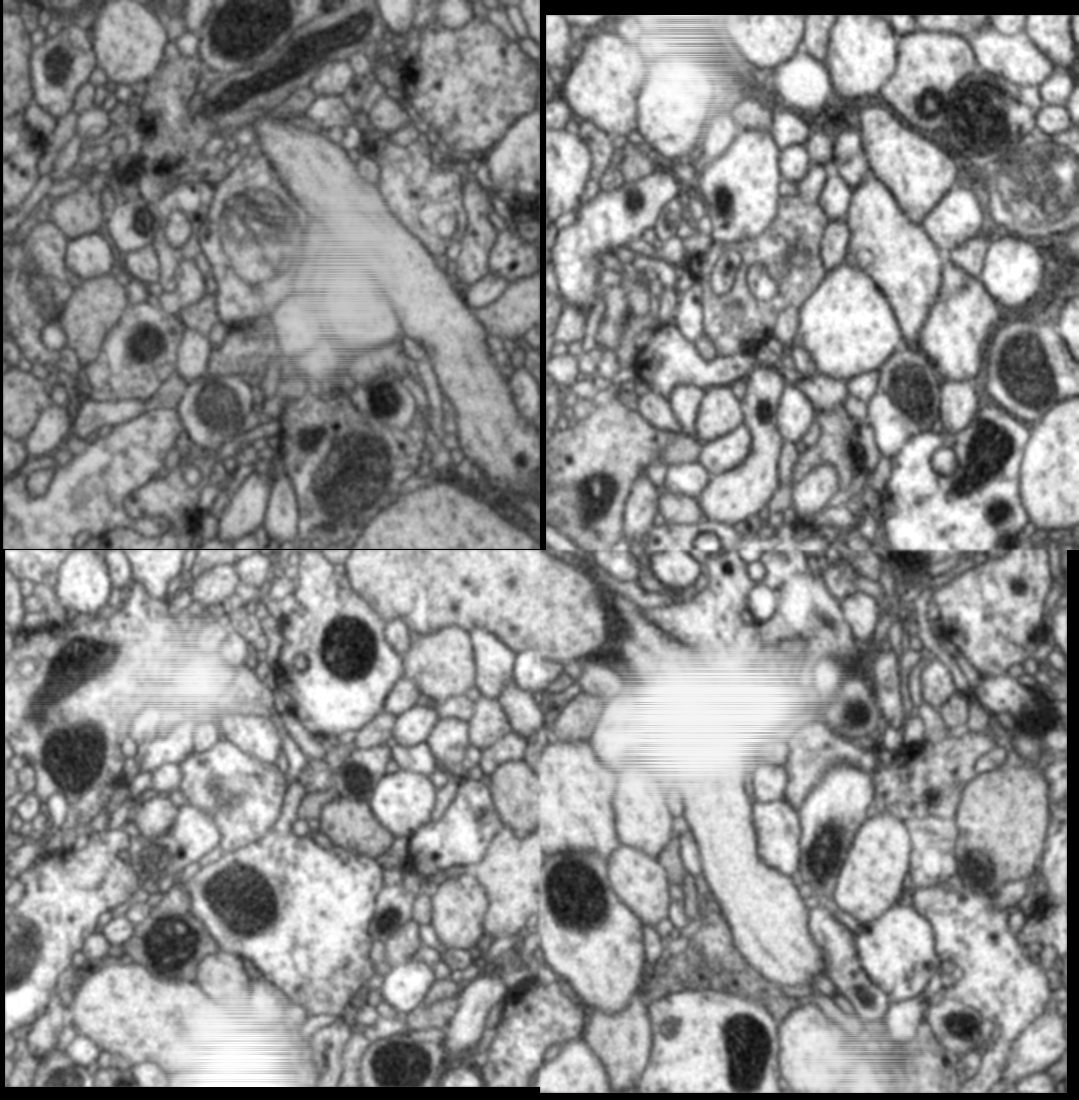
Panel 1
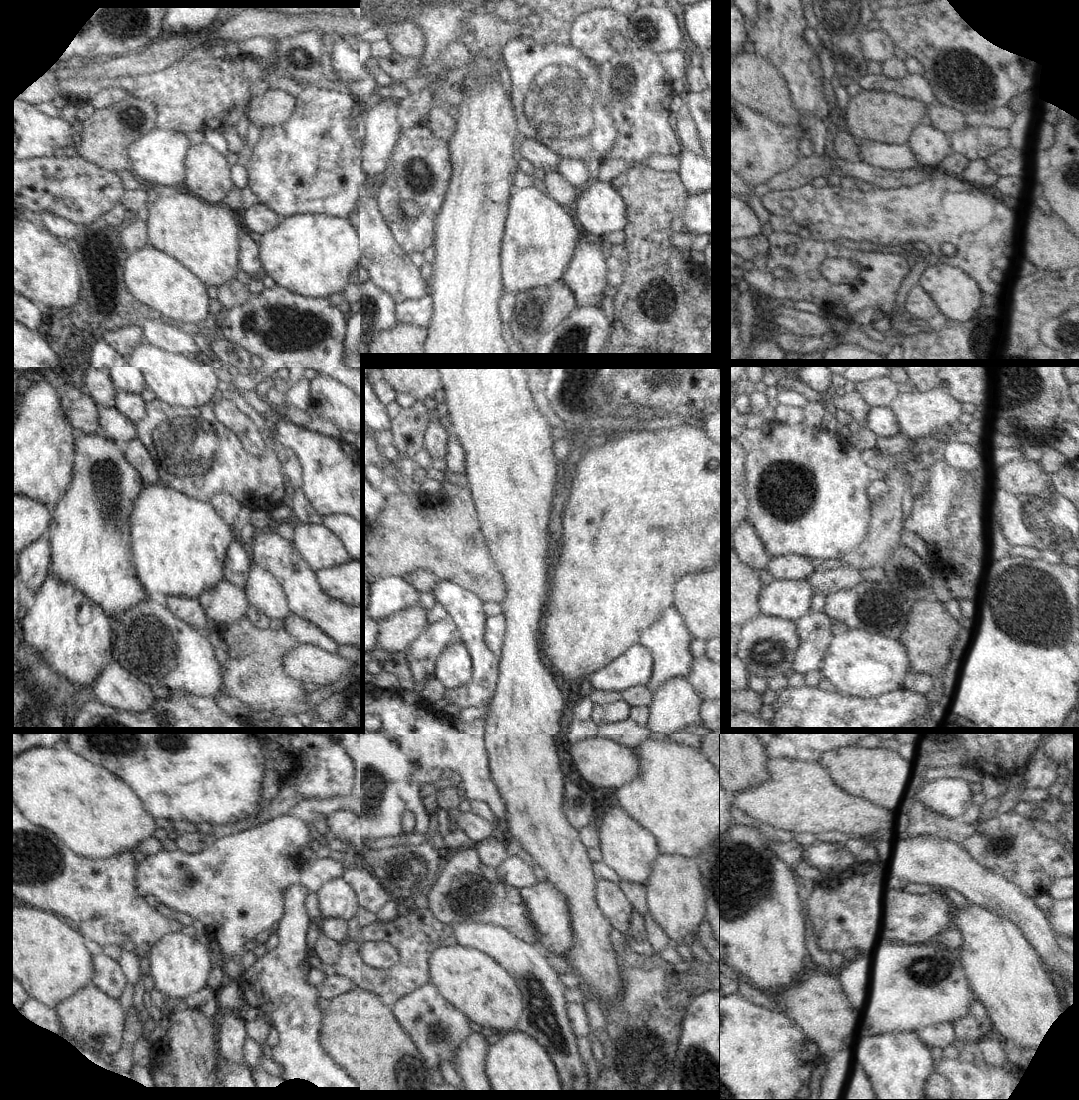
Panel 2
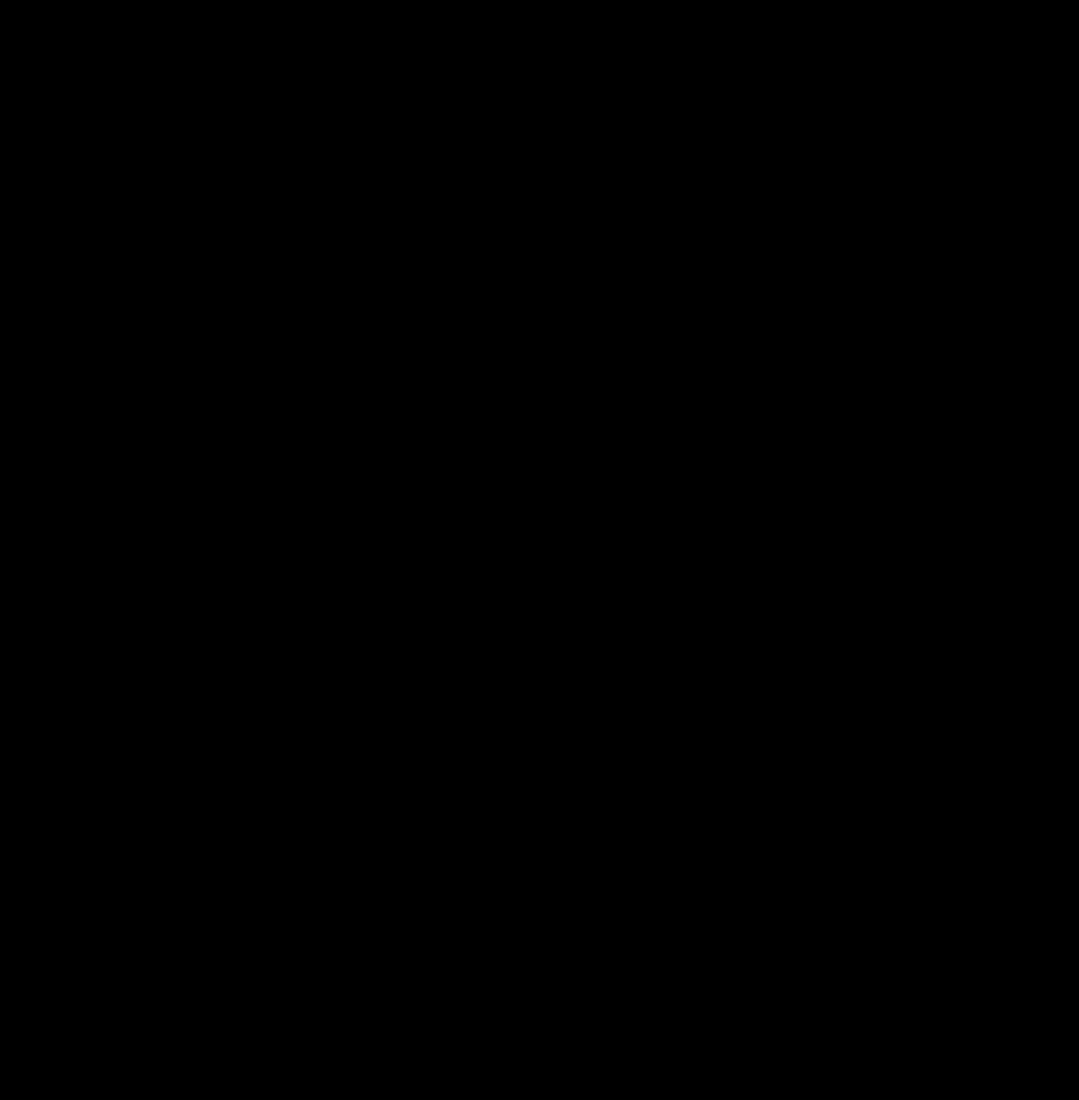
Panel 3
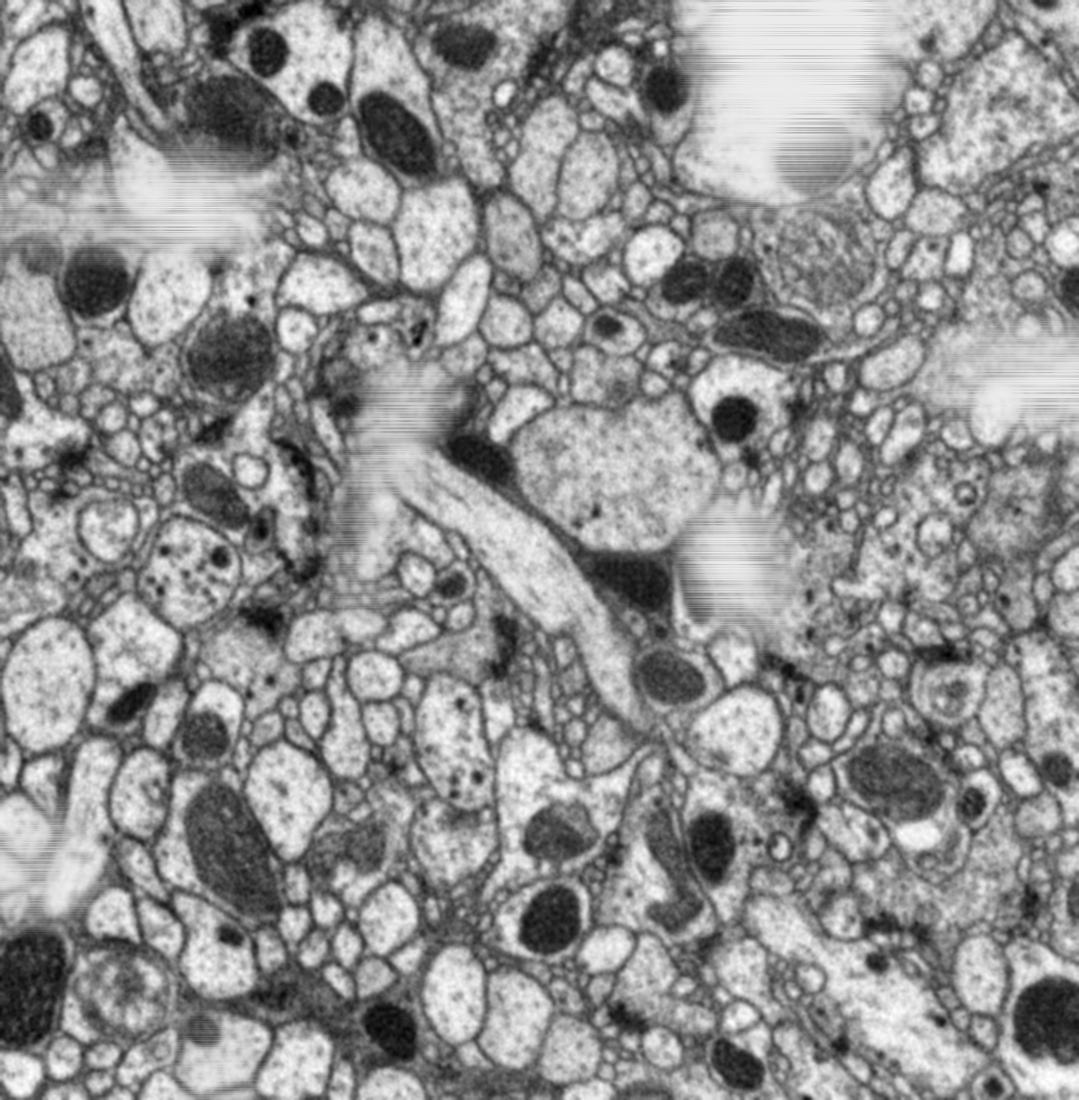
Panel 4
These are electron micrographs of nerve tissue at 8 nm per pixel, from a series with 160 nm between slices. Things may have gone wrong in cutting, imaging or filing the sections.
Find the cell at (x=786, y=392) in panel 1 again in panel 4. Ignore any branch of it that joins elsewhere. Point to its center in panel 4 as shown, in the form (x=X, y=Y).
(x=315, y=710)

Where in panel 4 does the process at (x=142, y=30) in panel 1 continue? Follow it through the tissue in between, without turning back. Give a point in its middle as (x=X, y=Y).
(x=977, y=975)

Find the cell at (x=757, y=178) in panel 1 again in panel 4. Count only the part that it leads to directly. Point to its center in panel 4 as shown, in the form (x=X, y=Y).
(x=390, y=917)

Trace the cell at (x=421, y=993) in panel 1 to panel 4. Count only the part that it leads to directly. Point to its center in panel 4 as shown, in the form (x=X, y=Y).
(x=615, y=64)

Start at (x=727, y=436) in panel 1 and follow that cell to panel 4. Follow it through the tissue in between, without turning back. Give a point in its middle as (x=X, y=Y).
(x=373, y=677)

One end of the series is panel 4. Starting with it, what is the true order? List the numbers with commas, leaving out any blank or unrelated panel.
4, 2, 1

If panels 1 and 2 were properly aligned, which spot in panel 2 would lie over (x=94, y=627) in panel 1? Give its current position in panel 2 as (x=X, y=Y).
(x=967, y=321)

